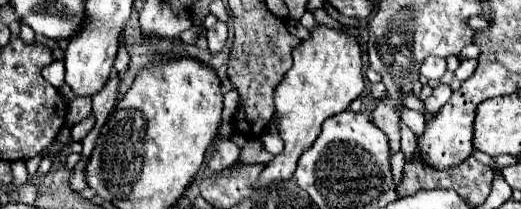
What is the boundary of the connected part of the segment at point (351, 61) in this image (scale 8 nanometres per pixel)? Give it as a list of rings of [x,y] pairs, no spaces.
[[[318,25],[312,31],[310,41],[302,41],[294,51],[294,65],[286,71],[284,79],[278,83],[274,91],[274,119],[272,123],[278,129],[278,135],[284,141],[284,151],[276,155],[270,163],[266,163],[264,171],[260,173],[260,193],[268,187],[268,183],[276,179],[290,179],[296,171],[296,163],[300,155],[316,141],[320,135],[322,123],[342,113],[350,107],[350,103],[360,97],[364,91],[364,77],[362,77],[362,59],[360,59],[360,45],[354,37]]]

